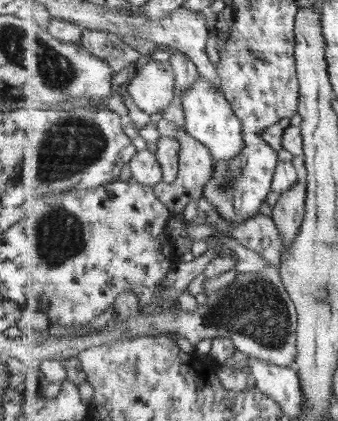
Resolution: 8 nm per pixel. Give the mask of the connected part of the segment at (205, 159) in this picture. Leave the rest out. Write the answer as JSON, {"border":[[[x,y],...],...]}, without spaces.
{"border":[[[181,133],[178,139],[181,142],[179,177],[173,183],[162,180],[155,186],[155,193],[174,213],[184,212],[188,204],[202,198],[216,161],[210,149],[190,133]]]}

